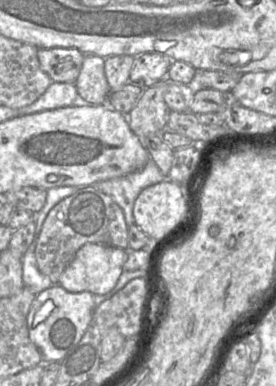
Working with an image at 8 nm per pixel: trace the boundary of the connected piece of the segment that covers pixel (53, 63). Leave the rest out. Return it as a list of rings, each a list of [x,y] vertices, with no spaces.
[[[76,48],[38,49],[38,60],[41,69],[57,83],[76,82],[85,55]]]

